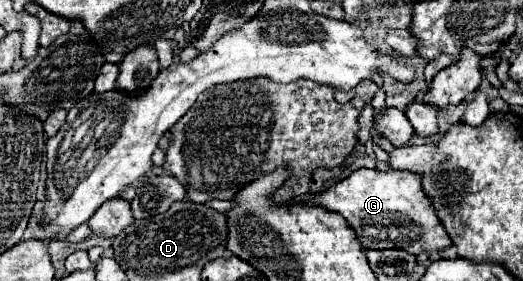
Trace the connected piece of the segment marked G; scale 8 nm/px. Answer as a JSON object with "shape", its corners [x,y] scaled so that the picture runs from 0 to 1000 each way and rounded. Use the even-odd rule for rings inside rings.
{"shape":[[[688,598],[662,641],[623,669],[604,698],[616,740],[646,740],[646,762],[665,783],[696,883],[761,883],[795,911],[811,890],[849,890],[864,868],[853,811],[834,769],[822,705],[807,676],[803,626],[795,626],[792,612],[727,612]]]}

